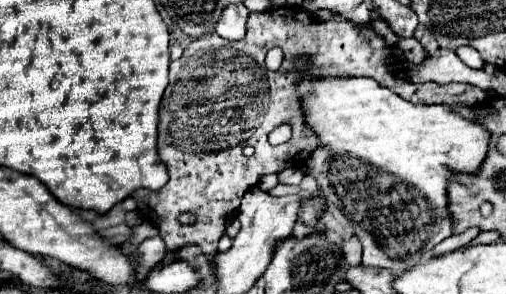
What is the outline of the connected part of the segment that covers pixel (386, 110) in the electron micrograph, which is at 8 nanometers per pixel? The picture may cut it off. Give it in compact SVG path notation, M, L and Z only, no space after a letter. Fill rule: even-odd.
M299 55L295 57L293 63L293 73L297 77L295 89L299 93L299 105L303 111L303 121L305 125L309 125L317 139L321 141L321 145L309 155L309 163L307 163L307 171L305 175L315 177L317 187L321 189L323 197L335 205L337 209L341 209L345 213L345 217L351 221L353 231L357 235L357 239L363 245L363 267L385 267L385 269L393 269L395 273L403 273L405 269L417 267L419 263L425 263L431 255L431 249L443 241L445 237L451 235L451 219L447 213L447 179L451 175L451 171L461 171L461 173L475 173L479 169L479 165L485 159L487 153L487 141L489 141L489 133L475 121L463 119L455 113L451 113L451 109L447 105L423 105L417 103L413 105L411 101L401 99L399 95L395 95L391 89L379 85L375 79L367 79L367 77L313 77L311 75L311 59L307 55Z

